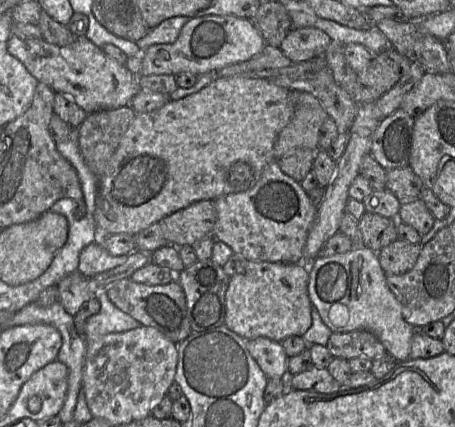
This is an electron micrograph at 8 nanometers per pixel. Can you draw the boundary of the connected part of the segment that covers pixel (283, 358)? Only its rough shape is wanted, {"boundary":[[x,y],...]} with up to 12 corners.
{"boundary":[[258,337],[246,347],[267,378],[287,378],[280,342]]}

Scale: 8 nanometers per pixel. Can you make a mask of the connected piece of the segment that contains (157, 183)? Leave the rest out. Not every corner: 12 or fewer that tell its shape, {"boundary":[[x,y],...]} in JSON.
{"boundary":[[217,77],[136,113],[98,178],[98,235],[245,192],[290,91]]}

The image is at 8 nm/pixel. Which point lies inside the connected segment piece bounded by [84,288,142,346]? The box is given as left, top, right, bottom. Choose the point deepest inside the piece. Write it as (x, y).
(110, 319)

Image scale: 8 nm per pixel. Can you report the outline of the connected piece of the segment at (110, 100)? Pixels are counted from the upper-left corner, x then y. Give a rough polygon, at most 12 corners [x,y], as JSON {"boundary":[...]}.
{"boundary":[[11,34],[7,50],[88,114],[130,105],[139,76],[86,37]]}

